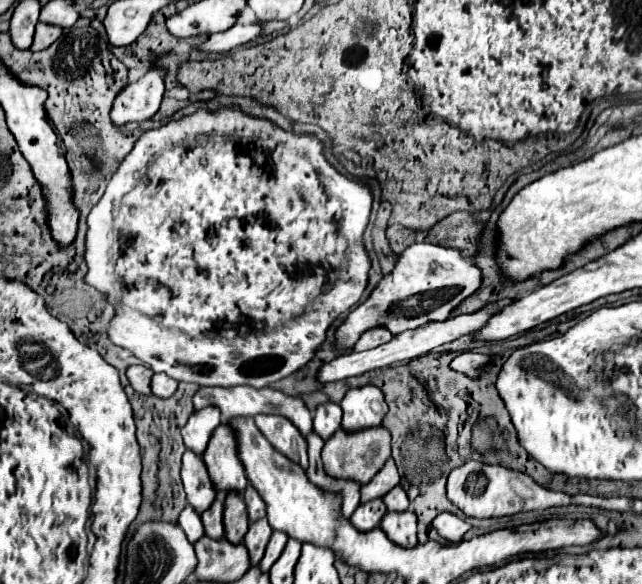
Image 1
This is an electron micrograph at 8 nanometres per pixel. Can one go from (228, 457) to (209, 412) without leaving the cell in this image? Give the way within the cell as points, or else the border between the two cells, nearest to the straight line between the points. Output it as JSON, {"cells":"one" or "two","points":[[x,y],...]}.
{"cells":"two","points":[[202,456],[216,427],[223,422]]}

